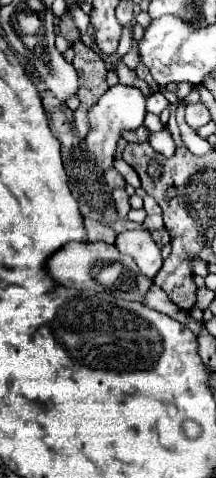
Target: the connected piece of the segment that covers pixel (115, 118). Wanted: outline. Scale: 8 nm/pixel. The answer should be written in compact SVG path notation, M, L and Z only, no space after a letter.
M122 83L110 87L100 97L100 101L92 107L92 111L90 111L90 133L86 137L86 147L96 157L98 165L104 171L108 167L112 167L112 163L114 163L114 153L116 153L116 143L120 139L120 133L138 129L144 121L144 115L146 115L146 97L144 97L144 93L136 87L122 85Z

